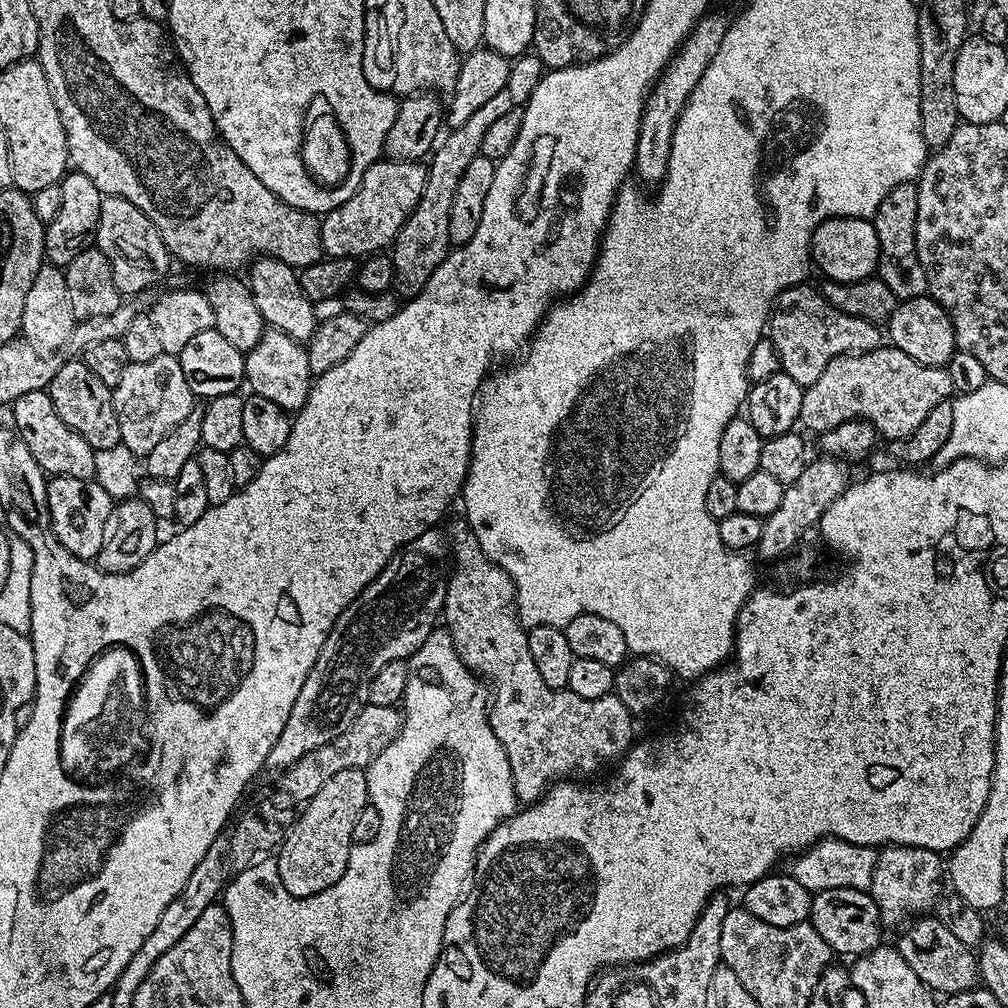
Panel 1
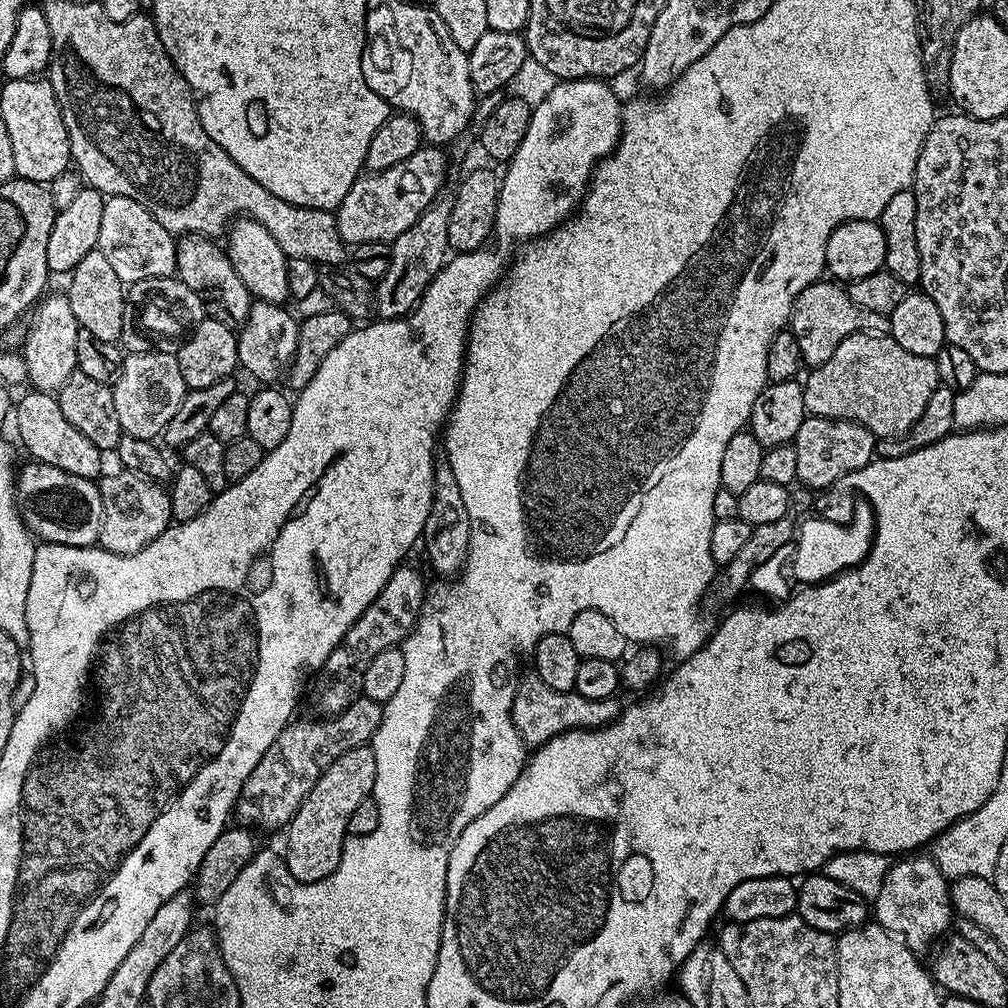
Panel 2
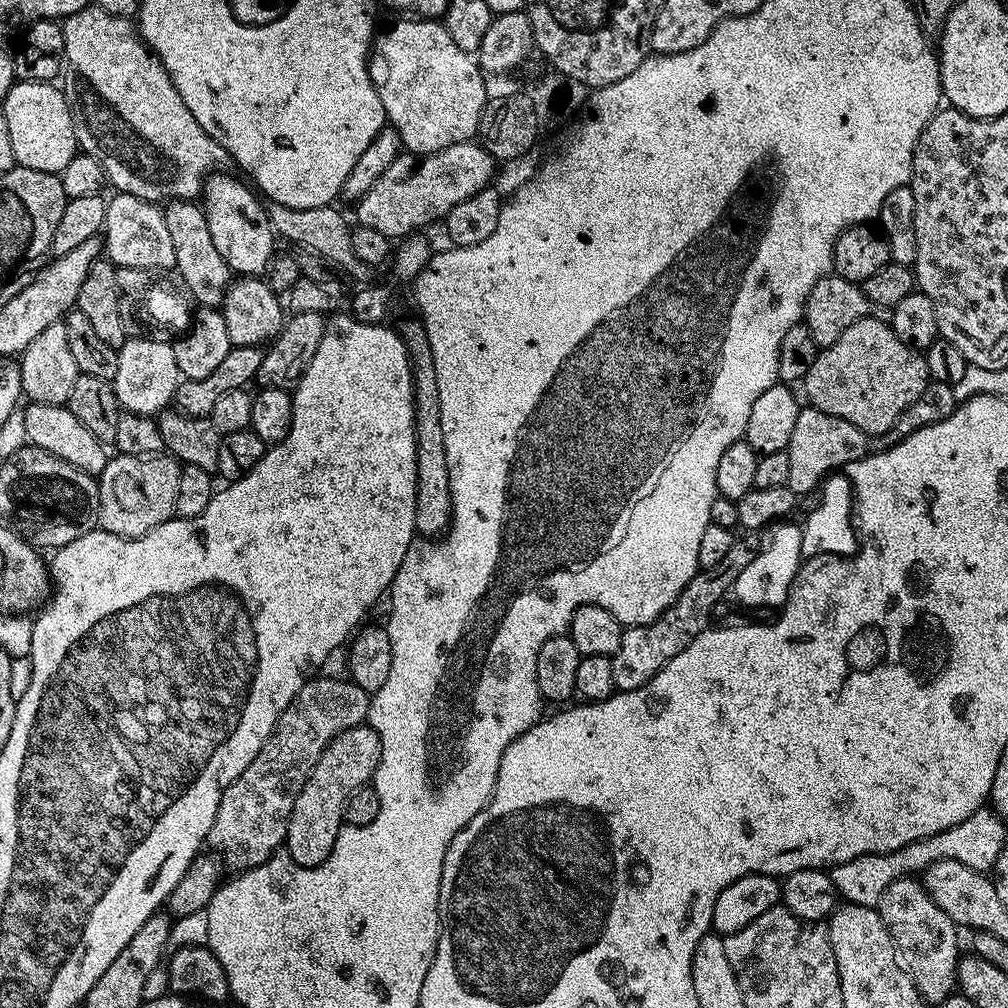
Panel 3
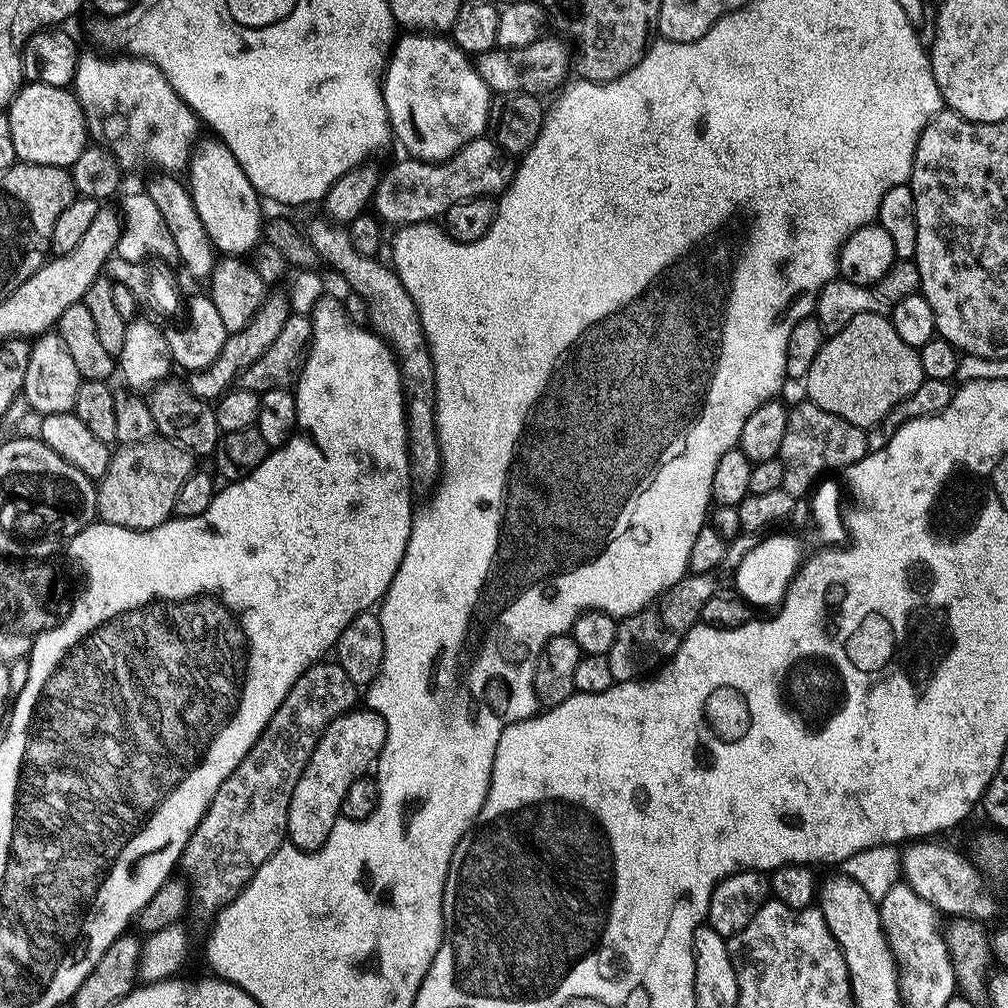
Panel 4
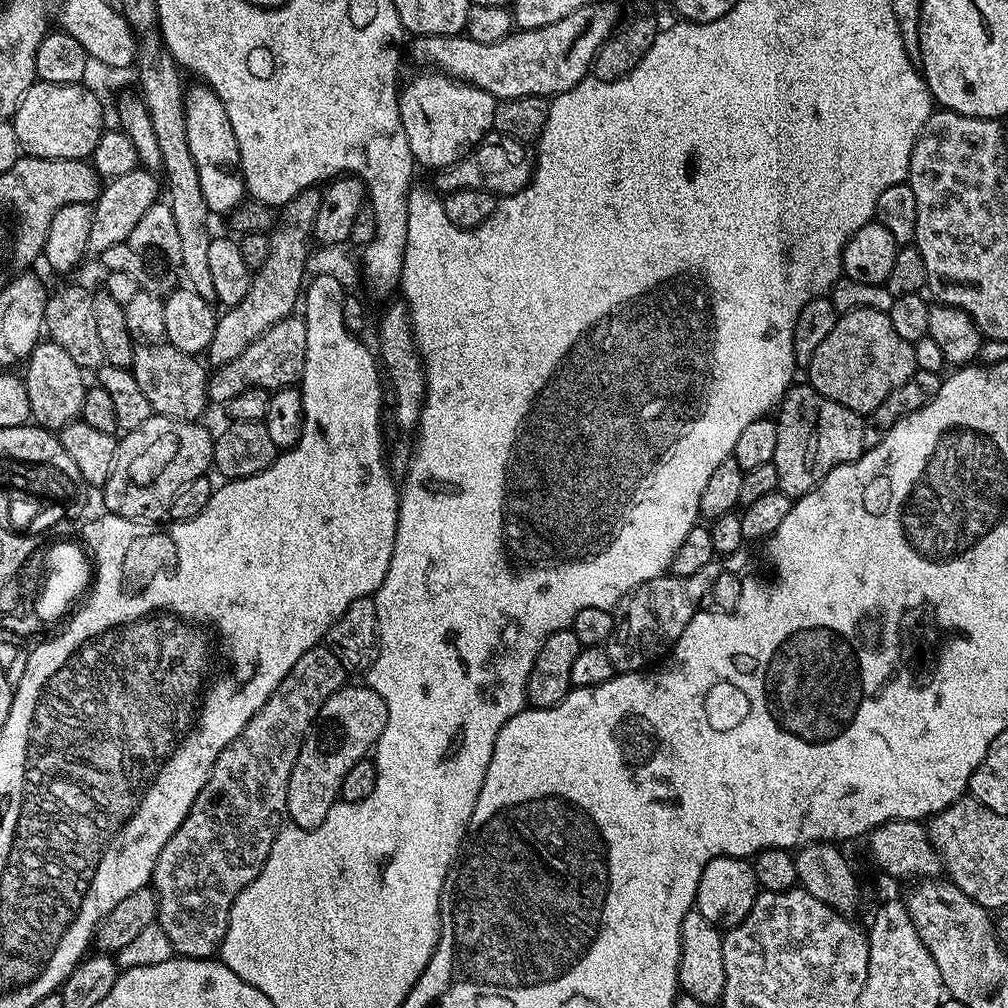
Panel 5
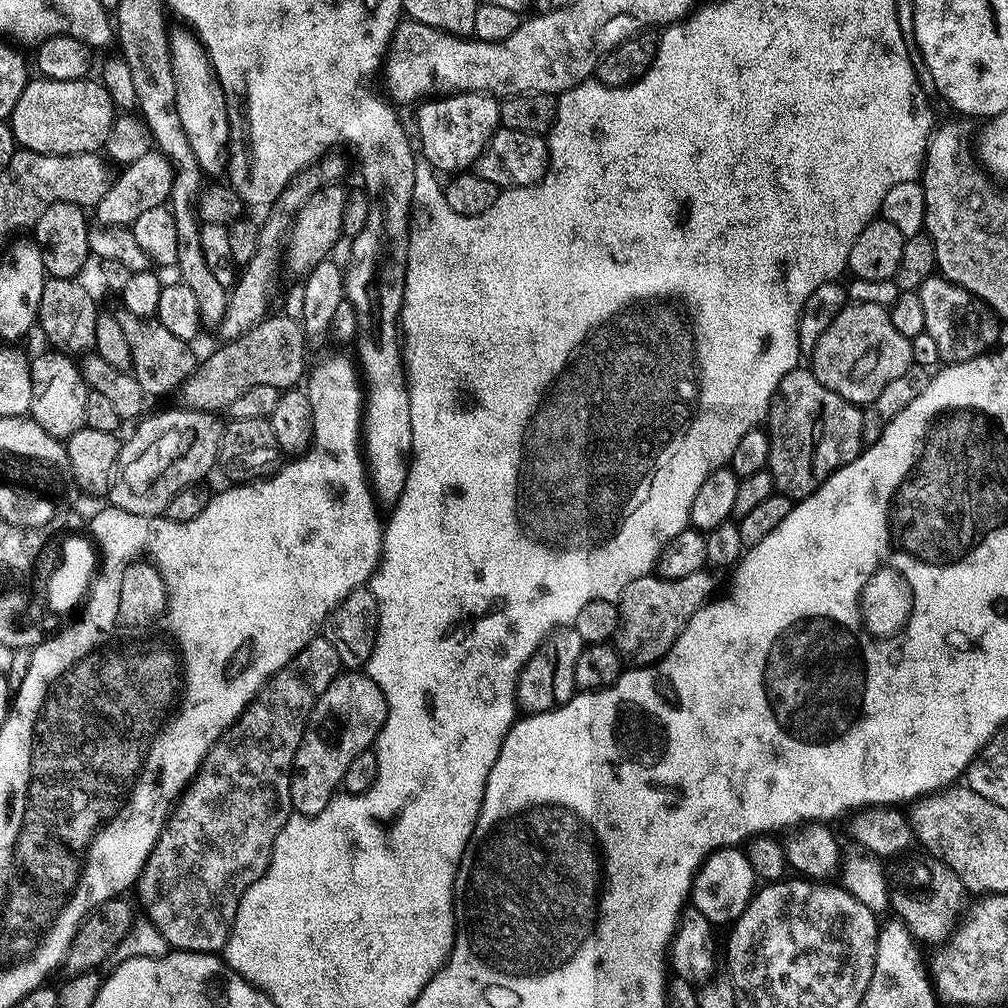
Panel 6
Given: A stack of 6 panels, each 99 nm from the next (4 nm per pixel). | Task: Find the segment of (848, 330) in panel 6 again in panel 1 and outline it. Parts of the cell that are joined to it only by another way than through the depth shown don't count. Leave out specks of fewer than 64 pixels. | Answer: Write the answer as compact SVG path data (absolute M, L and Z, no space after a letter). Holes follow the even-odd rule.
M890 344L872 351L832 359L817 382L804 389L798 422L802 428L804 426L813 434L819 434L841 425L842 422L856 419L866 420L874 425L877 433L883 439L886 437L886 440L891 442L898 438L904 438L918 426L922 426L926 414L930 414L930 410L934 410L934 406L938 406L938 402L949 399L953 392L954 387L948 376L947 367L935 368L919 364L912 356L908 356Z

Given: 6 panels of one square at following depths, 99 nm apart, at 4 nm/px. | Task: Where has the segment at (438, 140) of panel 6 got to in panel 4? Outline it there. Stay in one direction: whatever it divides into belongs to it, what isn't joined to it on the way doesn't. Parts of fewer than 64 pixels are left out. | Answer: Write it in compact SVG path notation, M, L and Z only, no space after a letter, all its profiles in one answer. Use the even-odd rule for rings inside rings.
M440 34L401 35L392 49L382 87L391 135L400 139L409 157L425 162L449 160L472 140L481 139L494 112L494 93L478 74L473 61L451 39Z

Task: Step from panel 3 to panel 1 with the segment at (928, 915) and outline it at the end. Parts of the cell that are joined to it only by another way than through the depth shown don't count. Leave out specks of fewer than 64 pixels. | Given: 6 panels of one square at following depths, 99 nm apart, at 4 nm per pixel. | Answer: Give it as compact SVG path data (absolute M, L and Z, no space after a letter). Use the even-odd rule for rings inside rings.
M901 844L881 847L876 857L874 878L872 879L872 887L870 889L874 902L880 908L881 922L885 926L892 926L892 924L900 926L909 918L931 913L936 907L936 901L942 895L940 880L942 884L942 877L945 875L945 872L946 868L942 863L942 856L939 852L931 852L918 846L902 846Z

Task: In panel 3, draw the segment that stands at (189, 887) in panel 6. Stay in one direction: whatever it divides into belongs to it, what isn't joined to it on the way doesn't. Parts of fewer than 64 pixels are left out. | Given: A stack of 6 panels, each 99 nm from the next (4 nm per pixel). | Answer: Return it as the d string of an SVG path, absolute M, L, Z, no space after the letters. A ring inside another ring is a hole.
M320 676L305 680L302 690L278 718L270 738L258 750L254 762L222 794L214 826L208 831L207 847L232 870L262 866L288 839L288 823L294 802L303 790L312 767L338 734L368 719L370 693L351 679Z

